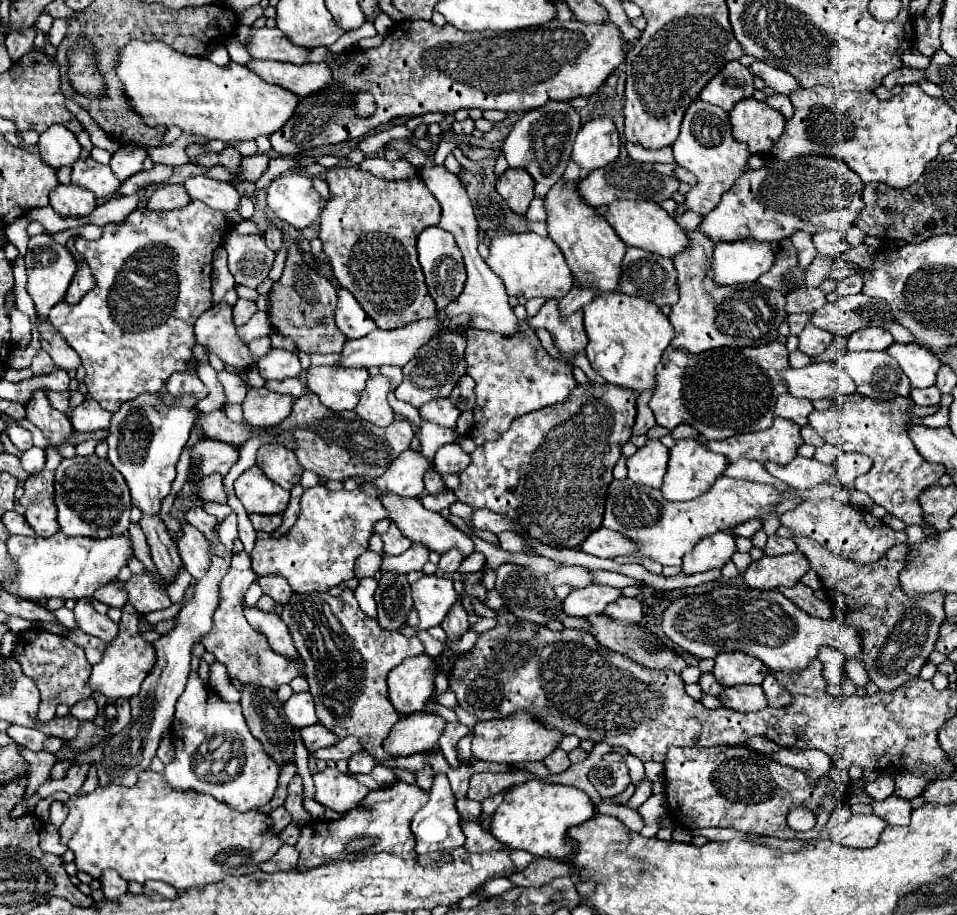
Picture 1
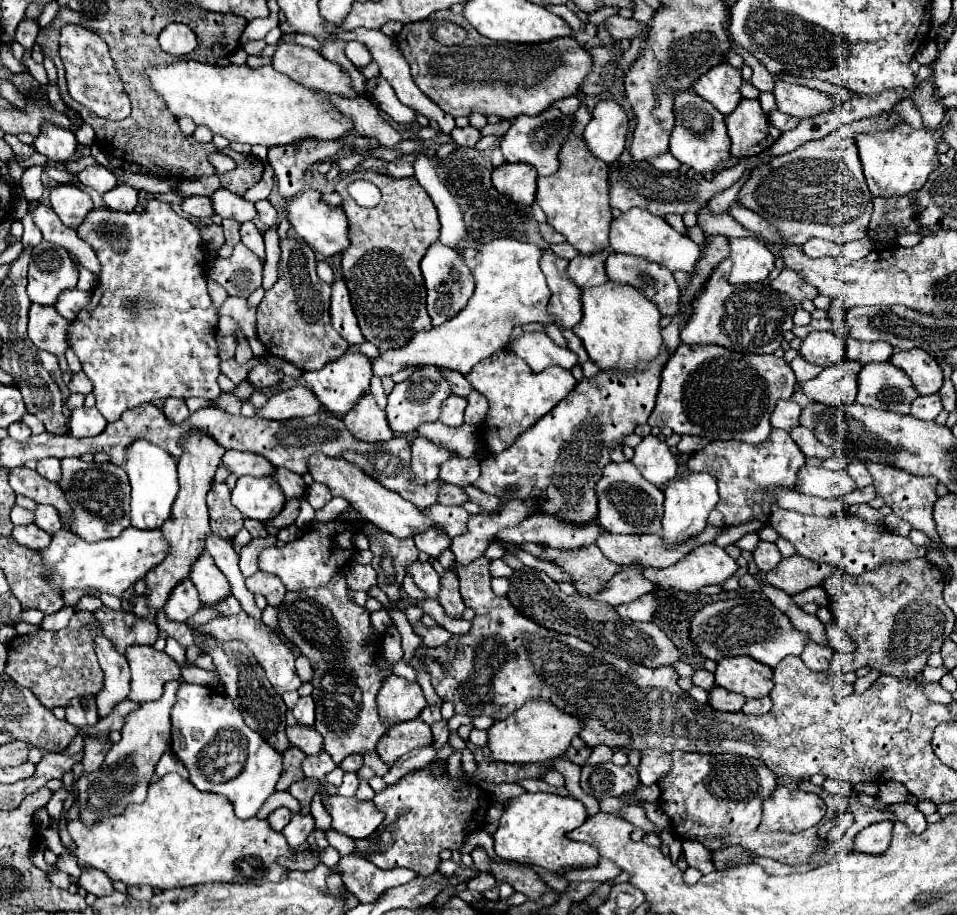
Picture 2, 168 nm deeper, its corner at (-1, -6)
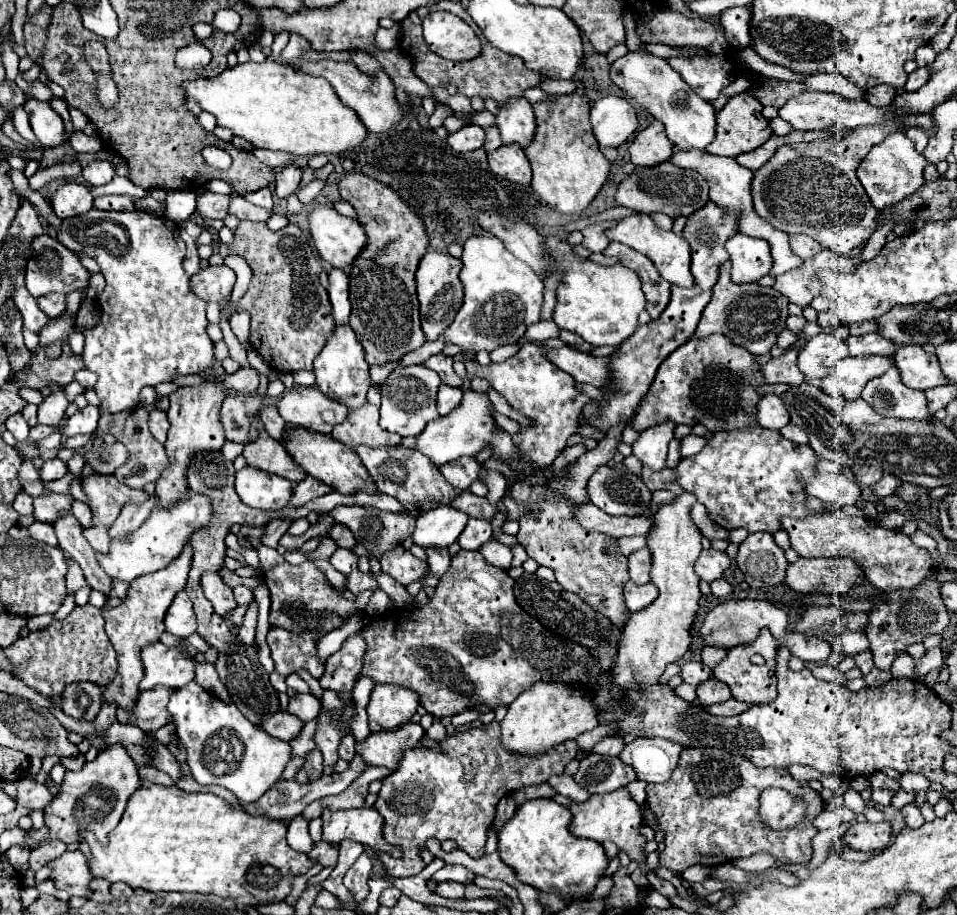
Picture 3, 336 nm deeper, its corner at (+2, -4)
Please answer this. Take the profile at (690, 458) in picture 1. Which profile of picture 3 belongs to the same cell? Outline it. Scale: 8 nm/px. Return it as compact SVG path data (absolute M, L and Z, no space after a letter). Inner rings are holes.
M682 493L672 499L672 503L660 505L660 509L652 515L654 529L646 535L648 549L652 553L652 569L650 581L658 587L660 595L648 607L638 613L632 613L626 621L626 629L622 633L622 647L618 649L616 665L614 665L614 683L624 689L636 689L640 685L652 685L660 679L668 663L678 661L690 647L690 625L698 611L698 575L694 573L694 561L698 559L700 531L690 517L690 509L698 499L694 493Z

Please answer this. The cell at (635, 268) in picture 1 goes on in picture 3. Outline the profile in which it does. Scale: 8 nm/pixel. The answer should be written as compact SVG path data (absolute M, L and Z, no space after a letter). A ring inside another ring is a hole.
M610 243L602 253L606 257L616 257L620 265L630 267L638 273L642 281L642 291L646 295L646 311L652 315L652 319L658 319L670 301L670 283L662 279L656 265L642 253L622 243Z

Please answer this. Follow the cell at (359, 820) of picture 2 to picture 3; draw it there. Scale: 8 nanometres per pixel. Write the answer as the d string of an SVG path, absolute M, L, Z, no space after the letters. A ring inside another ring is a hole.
M360 807L360 809L342 809L342 811L322 811L324 821L324 835L322 839L326 843L340 843L344 839L370 845L376 851L388 851L394 857L400 855L398 847L388 845L382 837L382 815L372 807Z

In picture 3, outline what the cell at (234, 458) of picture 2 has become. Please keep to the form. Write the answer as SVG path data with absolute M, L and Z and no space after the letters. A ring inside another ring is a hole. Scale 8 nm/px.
M260 433L262 437L254 443L246 443L242 457L246 459L246 465L264 469L266 473L280 475L290 479L292 483L298 483L306 477L306 471L286 453L286 449L272 439L268 433Z

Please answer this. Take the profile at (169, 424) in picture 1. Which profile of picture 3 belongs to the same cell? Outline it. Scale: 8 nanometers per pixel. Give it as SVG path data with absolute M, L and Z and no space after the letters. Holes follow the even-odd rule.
M146 491L146 501L144 503L128 503L124 505L120 517L114 521L114 525L110 527L110 537L122 537L126 533L130 533L132 529L138 529L152 513L152 509L158 507L158 497L154 491Z

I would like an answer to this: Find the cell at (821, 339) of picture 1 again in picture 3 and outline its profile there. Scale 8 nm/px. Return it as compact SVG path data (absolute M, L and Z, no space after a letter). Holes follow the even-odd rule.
M818 333L806 339L806 345L798 351L798 367L806 381L818 381L828 375L836 361L848 355L844 341L836 339L832 333Z

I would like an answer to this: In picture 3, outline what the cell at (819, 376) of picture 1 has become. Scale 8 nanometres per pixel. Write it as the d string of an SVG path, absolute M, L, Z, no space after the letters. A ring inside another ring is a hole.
M846 357L836 363L828 377L820 379L818 387L830 395L842 393L848 401L852 401L860 397L866 381L882 375L886 369L890 369L890 365L892 357Z

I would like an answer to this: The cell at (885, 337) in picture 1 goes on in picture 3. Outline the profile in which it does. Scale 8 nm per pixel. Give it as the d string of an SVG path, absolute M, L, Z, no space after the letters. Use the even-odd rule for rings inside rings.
M868 333L860 337L848 337L846 345L850 349L850 357L862 357L862 355L894 355L898 345L880 337L878 333Z

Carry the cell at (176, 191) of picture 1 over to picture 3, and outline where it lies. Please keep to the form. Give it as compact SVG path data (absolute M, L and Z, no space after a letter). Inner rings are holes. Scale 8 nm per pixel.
M206 191L196 199L196 213L204 219L224 219L228 215L228 195L218 195L212 191Z

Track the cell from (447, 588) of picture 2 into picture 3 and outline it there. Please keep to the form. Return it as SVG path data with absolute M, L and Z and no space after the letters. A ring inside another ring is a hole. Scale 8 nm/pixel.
M428 549L428 567L430 575L436 579L442 579L446 571L450 569L450 553L448 549Z

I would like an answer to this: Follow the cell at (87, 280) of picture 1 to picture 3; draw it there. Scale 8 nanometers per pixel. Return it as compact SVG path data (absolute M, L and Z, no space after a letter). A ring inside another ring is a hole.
M50 293L46 297L40 297L38 299L38 305L40 309L50 317L50 319L56 319L64 313L66 309L66 295L64 293Z

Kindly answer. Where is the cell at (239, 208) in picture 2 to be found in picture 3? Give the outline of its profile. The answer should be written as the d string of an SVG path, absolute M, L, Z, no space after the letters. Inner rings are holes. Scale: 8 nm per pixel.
M236 195L230 199L230 207L228 207L228 213L236 215L238 219L250 219L250 221L266 221L272 211L268 209L262 209L262 207L256 207L252 203L248 203L244 197Z

